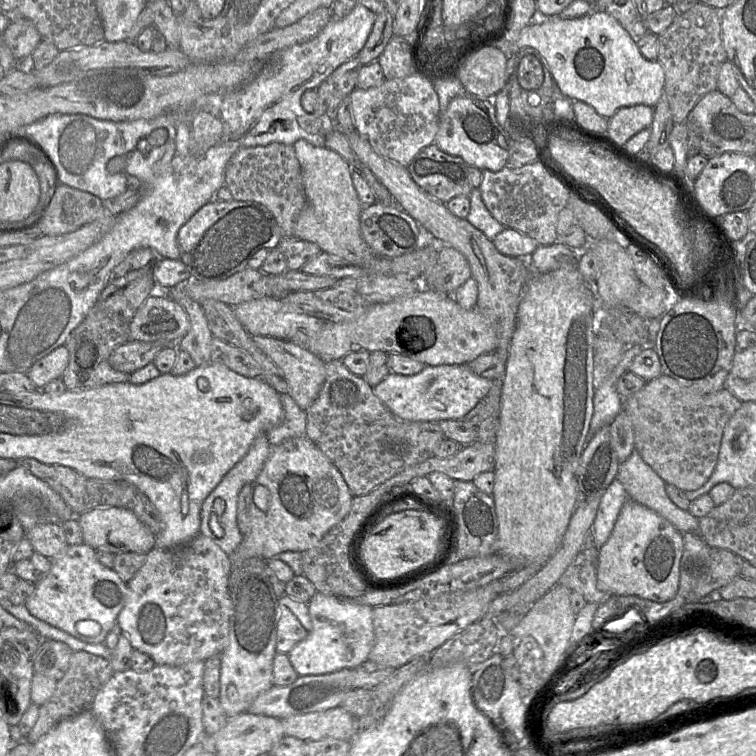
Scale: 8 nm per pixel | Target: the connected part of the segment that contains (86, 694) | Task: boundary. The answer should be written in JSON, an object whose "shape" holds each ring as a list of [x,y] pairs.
{"shape":[[[73,651],[67,671],[56,681],[54,693],[44,704],[39,706],[37,721],[28,734],[27,740],[34,744],[62,720],[74,717],[89,709],[93,699],[113,676],[113,673],[107,659],[85,651]]]}

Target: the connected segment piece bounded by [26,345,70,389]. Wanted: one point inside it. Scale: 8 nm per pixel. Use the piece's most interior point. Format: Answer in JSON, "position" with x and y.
{"position":[52,366]}

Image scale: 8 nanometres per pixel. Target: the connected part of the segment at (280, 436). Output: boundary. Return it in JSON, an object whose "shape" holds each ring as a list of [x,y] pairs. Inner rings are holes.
{"shape":[[[279,394],[284,411],[283,421],[267,432],[271,446],[277,446],[285,440],[306,436],[307,417],[289,394]]]}

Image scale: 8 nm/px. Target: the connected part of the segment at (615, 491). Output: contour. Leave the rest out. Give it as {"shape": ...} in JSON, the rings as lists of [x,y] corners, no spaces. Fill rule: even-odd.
{"shape":[[[614,479],[602,494],[591,529],[594,533],[597,551],[610,537],[621,508],[628,498],[632,499],[617,479]]]}

